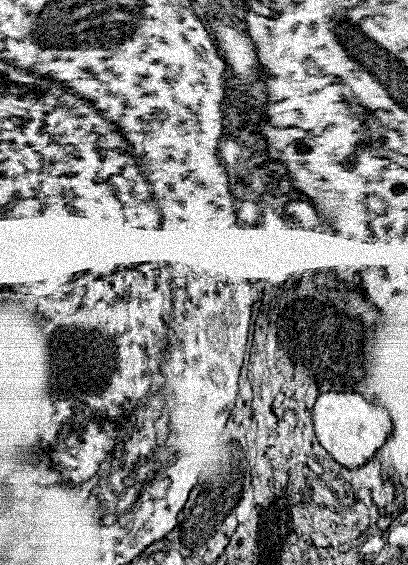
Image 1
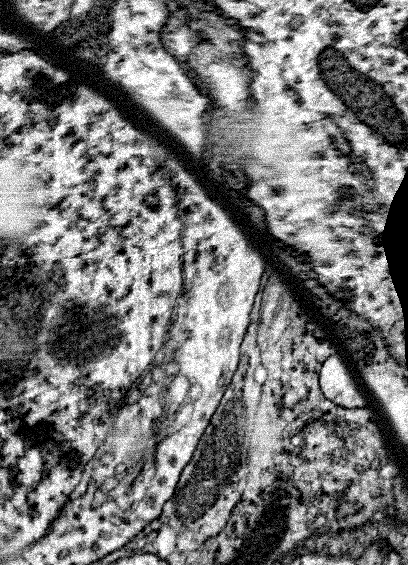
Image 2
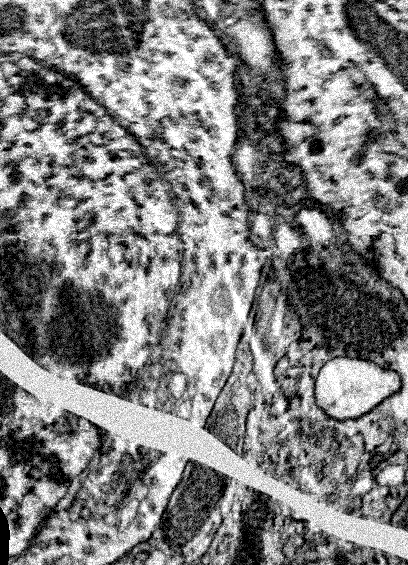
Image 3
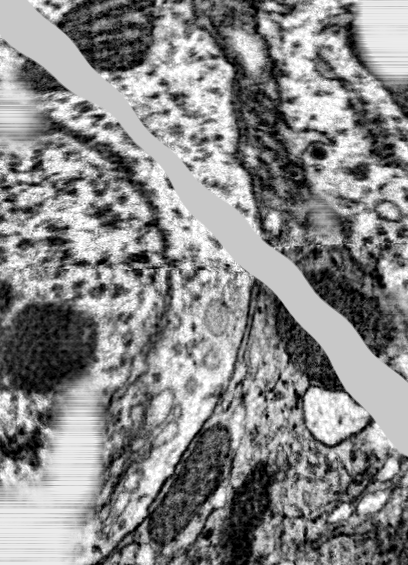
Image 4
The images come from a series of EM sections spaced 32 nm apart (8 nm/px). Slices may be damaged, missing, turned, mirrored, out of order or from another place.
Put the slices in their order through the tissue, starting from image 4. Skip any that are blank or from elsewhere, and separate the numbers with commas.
4, 1, 3, 2

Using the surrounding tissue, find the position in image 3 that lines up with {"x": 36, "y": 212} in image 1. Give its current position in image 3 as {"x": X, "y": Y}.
{"x": 41, "y": 215}

